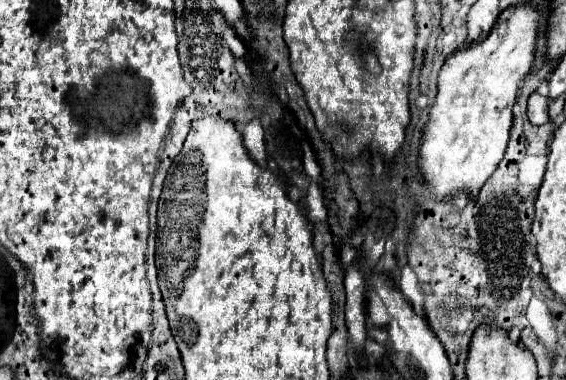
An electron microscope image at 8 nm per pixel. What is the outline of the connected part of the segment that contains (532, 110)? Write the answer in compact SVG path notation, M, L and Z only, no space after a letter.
M531 93L529 97L529 105L527 105L527 117L531 121L531 125L543 125L549 121L549 105L547 105L547 97L539 95L539 93Z

